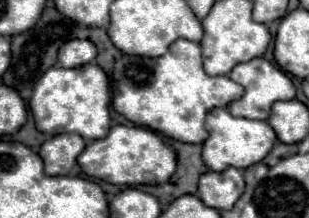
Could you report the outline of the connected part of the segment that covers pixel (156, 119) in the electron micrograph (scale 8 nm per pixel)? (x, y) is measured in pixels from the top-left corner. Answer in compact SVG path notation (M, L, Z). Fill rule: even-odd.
M177 39L159 59L121 55L111 73L113 109L135 125L149 127L169 139L203 143L207 139L205 115L213 107L227 107L243 95L243 87L227 75L211 77L203 71L199 43Z

